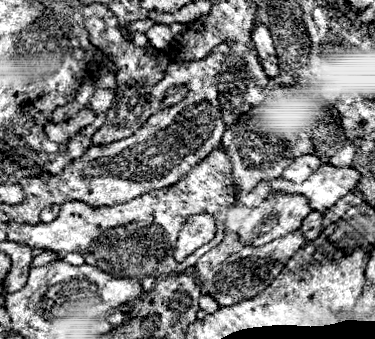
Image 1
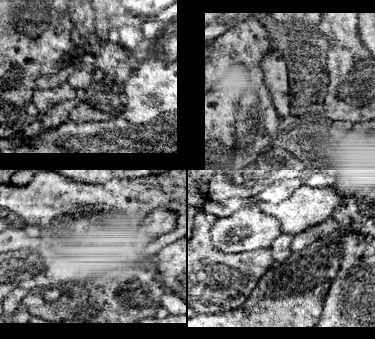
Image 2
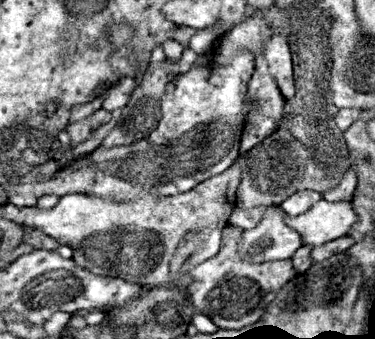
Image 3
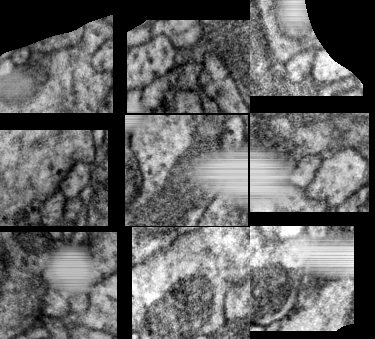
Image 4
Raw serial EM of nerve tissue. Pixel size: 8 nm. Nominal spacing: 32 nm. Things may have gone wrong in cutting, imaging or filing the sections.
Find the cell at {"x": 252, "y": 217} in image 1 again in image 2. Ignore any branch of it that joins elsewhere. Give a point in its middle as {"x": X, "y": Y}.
{"x": 249, "y": 230}

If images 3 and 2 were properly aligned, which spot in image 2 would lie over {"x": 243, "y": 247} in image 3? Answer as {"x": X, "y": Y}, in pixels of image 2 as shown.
{"x": 218, "y": 235}

